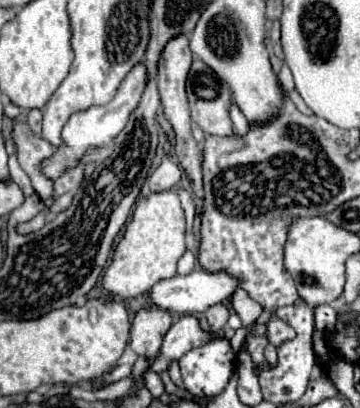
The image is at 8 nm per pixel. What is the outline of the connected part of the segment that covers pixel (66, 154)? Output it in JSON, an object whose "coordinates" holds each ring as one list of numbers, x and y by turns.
{"coordinates":[[138,63,122,81,122,85,118,87,116,97,108,103,108,105,98,105,98,107,90,107,86,111,78,111,74,115,70,115,68,123,62,129,62,145,54,149,54,155,50,159,44,159,40,163,42,173,46,175,46,179,56,181,60,175,64,175,66,171,70,171,72,167,78,165,78,161,84,157,84,153,88,151,88,147,102,147,114,141,114,135,118,135,122,131,122,127,126,127,126,119,130,117,130,113,134,111,134,107,138,107,140,95,144,91,148,83,148,73,144,63]]}

